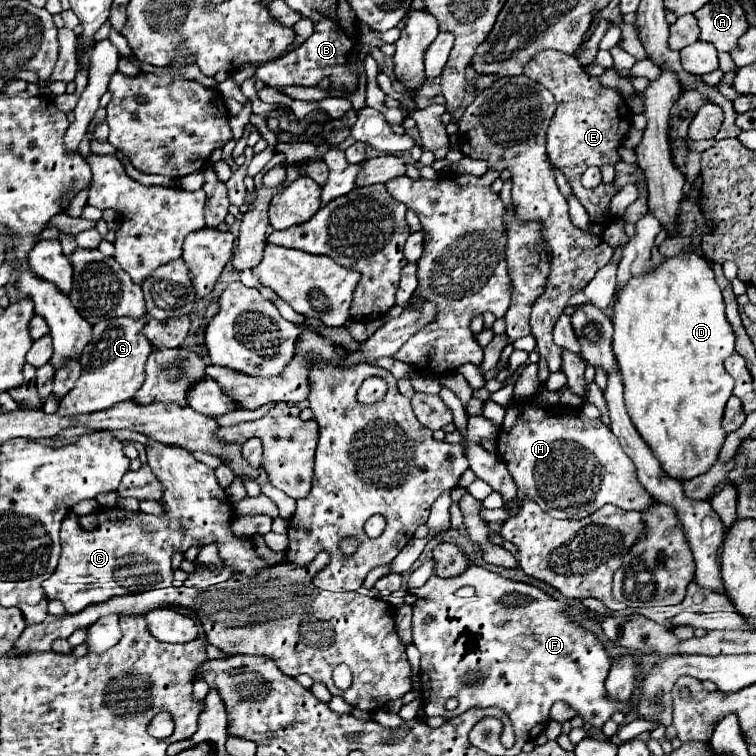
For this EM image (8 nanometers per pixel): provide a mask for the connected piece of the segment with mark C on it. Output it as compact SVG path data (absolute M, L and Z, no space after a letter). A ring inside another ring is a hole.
M150 437L146 455L152 473L164 485L162 503L168 511L164 517L134 517L134 513L114 507L98 511L98 527L94 531L84 531L76 515L68 515L62 521L60 563L52 577L42 583L42 589L48 599L60 599L68 613L78 613L78 609L102 603L114 595L132 595L170 587L170 557L174 551L184 553L190 545L218 541L224 563L248 577L266 567L266 561L256 555L250 539L238 539L230 533L232 505L216 481L214 469L196 461L188 449L158 443Z

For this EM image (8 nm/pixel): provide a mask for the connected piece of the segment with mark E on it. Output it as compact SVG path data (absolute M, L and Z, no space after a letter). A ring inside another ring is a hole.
M558 51L538 53L538 57L534 57L530 65L526 65L524 75L544 85L556 99L556 113L546 133L546 151L550 161L562 169L572 187L572 193L586 207L590 219L594 223L608 223L608 203L614 197L616 187L600 185L594 189L586 189L582 187L580 177L590 165L616 165L616 161L620 159L618 147L622 145L632 125L632 113L630 117L610 117L610 113L616 111L624 103L624 99L618 95L618 91L600 85L596 77L588 75L572 55Z

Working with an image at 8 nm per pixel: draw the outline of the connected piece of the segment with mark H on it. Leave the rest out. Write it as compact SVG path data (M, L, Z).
M526 403L510 405L504 423L500 425L496 447L500 459L504 459L514 483L518 485L518 499L524 501L526 497L538 503L554 519L582 519L594 513L594 509L600 509L604 503L612 503L626 511L646 511L654 503L636 479L634 463L622 451L614 433L600 419L588 419L580 409L560 405L556 409L554 405L538 409Z

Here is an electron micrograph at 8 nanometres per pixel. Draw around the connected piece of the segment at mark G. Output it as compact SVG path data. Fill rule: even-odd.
M148 315L140 319L116 317L104 319L92 327L92 341L84 347L80 355L82 375L78 377L74 389L60 399L58 413L62 417L102 411L134 397L134 393L144 383L144 363L152 351L150 341L142 335L142 327L146 325L146 321Z

